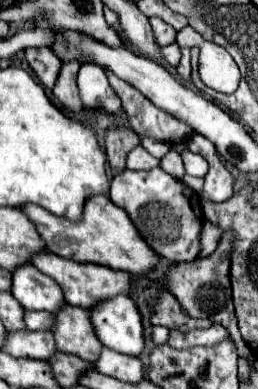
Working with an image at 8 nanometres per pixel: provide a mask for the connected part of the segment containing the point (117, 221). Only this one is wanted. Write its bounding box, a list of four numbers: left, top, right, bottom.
[20,195,158,275]

